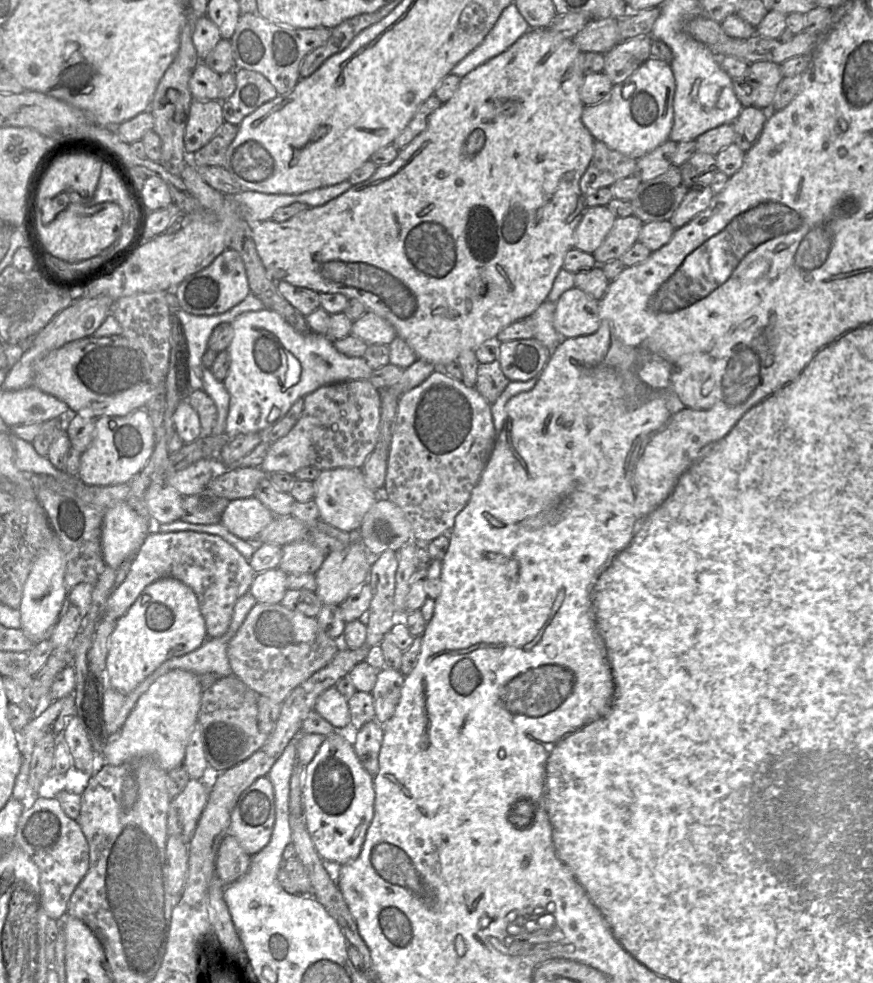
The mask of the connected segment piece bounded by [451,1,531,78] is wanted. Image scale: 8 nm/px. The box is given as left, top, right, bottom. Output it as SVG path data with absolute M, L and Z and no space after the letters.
M513 1L502 11L484 40L451 70L451 74L464 77L479 65L507 50L529 29L531 27Z

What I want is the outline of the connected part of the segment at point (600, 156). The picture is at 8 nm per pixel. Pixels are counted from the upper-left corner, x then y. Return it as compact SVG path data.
M595 140L592 159L580 179L582 193L589 195L633 175L636 162L636 159L612 150L603 142Z

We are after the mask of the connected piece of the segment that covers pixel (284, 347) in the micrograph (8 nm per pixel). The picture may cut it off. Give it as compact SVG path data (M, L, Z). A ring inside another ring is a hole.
M269 309L246 312L238 316L232 323L234 337L227 351L230 356L230 367L223 384L229 394L229 409L226 419L225 434L233 439L241 434L264 433L279 422L292 405L300 398L314 392L318 388L351 380L368 380L372 370L363 357L347 357L339 353L328 335L308 332L300 334L277 312ZM292 355L299 361L301 374L298 382L285 388L287 356Z

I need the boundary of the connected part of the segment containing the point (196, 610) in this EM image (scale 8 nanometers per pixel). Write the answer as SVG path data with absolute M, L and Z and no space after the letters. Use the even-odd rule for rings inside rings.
M174 578L157 580L117 620L106 662L109 685L128 695L164 662L198 649L207 638L205 620L194 591Z

